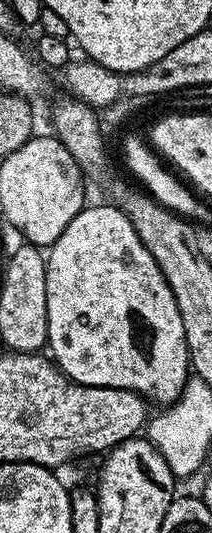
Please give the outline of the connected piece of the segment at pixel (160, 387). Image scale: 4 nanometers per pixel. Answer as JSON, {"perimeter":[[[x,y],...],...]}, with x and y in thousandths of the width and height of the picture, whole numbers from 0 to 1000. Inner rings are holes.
{"perimeter":[[[406,385],[382,398],[297,430],[297,437],[259,450],[245,463],[226,465],[212,490],[222,512],[222,617],[231,640],[222,645],[226,664],[255,681],[283,689],[316,709],[349,719],[387,719],[415,726],[519,726],[524,730],[599,730],[642,741],[717,752],[726,758],[807,760],[854,743],[854,734],[901,709],[901,683],[892,679],[892,649],[863,625],[863,595],[844,587],[844,572],[825,572],[825,557],[712,475],[656,452],[656,437],[637,437],[637,422],[547,386],[434,388]]]}

